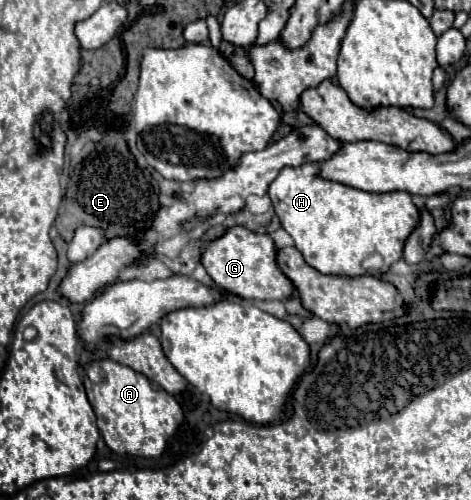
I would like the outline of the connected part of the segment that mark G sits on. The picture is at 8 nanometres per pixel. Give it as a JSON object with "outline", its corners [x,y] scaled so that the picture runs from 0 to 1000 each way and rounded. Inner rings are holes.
{"outline":[[[495,454],[478,470],[452,478],[439,486],[439,498],[427,506],[427,530],[444,546],[456,570],[465,570],[473,582],[503,590],[512,598],[592,598],[609,602],[622,586],[618,562],[597,546],[584,522],[584,486],[571,470],[537,466],[520,454]]]}

